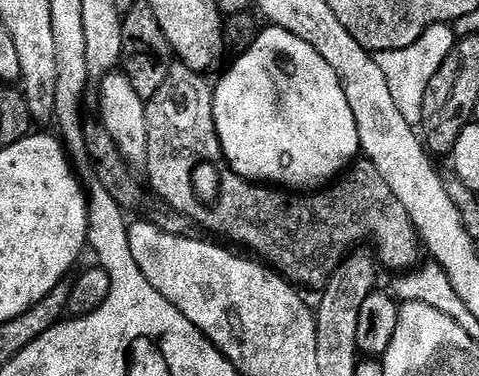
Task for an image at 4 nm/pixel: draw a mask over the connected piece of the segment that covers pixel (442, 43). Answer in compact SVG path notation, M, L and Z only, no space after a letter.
M453 25L430 26L416 44L408 44L408 48L399 50L379 50L374 54L376 64L380 64L380 72L384 72L384 80L388 80L392 100L396 100L396 108L400 108L410 126L421 127L424 92L428 92L432 76L436 76L440 64L444 64L448 52L452 52L455 41Z

